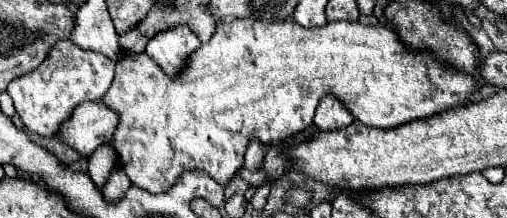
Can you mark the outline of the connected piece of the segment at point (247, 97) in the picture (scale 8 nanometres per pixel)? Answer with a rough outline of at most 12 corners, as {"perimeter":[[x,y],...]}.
{"perimeter":[[220,19],[178,77],[124,53],[134,185],[286,141],[324,93],[394,129],[482,89],[394,29]]}

